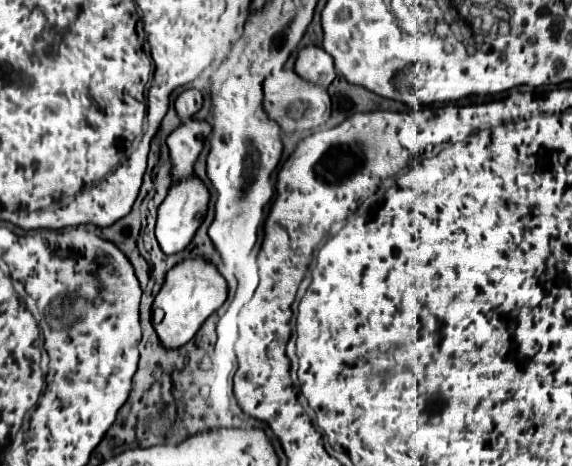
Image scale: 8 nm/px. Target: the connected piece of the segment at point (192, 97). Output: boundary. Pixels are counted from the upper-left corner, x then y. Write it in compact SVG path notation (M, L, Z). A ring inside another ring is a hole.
M188 89L188 91L184 91L184 93L178 95L178 99L176 99L174 105L176 105L178 117L182 121L188 121L196 111L202 109L202 103L204 103L202 93L198 89Z

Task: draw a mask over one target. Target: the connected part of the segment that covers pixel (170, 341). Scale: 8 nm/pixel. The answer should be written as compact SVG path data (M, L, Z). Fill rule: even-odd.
M188 259L170 269L160 293L154 299L154 307L164 311L164 319L160 325L156 325L162 347L178 349L186 345L202 327L202 323L226 301L226 291L224 277L216 271L214 265L202 259Z

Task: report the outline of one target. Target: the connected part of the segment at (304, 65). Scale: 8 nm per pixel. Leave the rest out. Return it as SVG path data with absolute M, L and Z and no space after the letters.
M308 45L298 53L296 73L302 79L306 79L306 81L310 81L310 83L314 83L314 85L318 85L322 89L326 89L336 77L332 57L324 49L320 49L316 45Z

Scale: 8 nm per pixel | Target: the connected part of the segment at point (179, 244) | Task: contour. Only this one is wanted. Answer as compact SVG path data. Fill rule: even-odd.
M198 177L190 179L190 183L182 183L182 187L170 187L168 197L164 199L164 203L158 209L158 221L156 221L156 239L160 243L160 249L166 255L176 255L190 245L196 229L200 227L200 223L204 219L208 199L210 199L208 189Z

